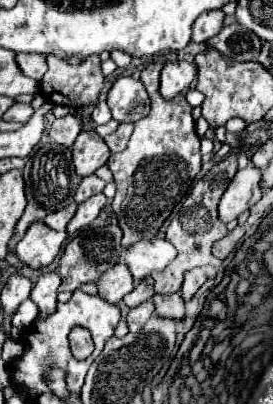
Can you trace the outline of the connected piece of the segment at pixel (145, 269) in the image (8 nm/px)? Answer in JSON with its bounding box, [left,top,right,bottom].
[127,239,177,281]

